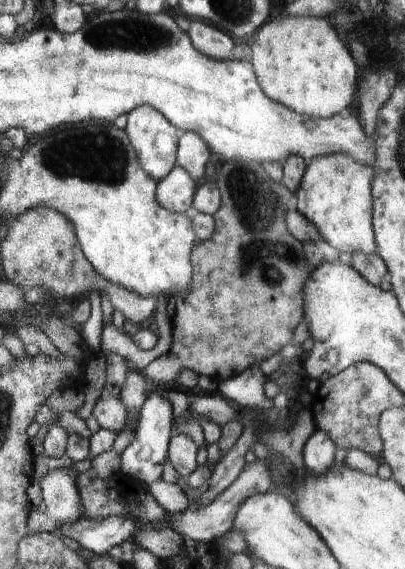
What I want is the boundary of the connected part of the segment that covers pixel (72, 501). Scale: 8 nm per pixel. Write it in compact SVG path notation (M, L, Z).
M83 463L56 468L40 478L46 512L30 512L29 527L32 533L54 533L66 521L84 516L83 502L75 483L75 473L84 470Z

